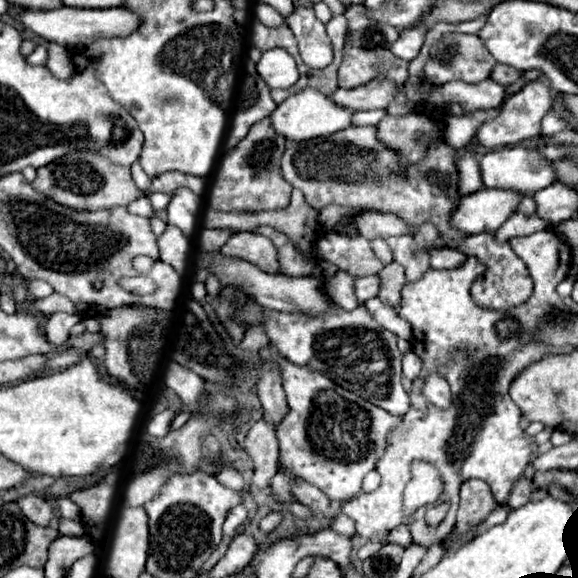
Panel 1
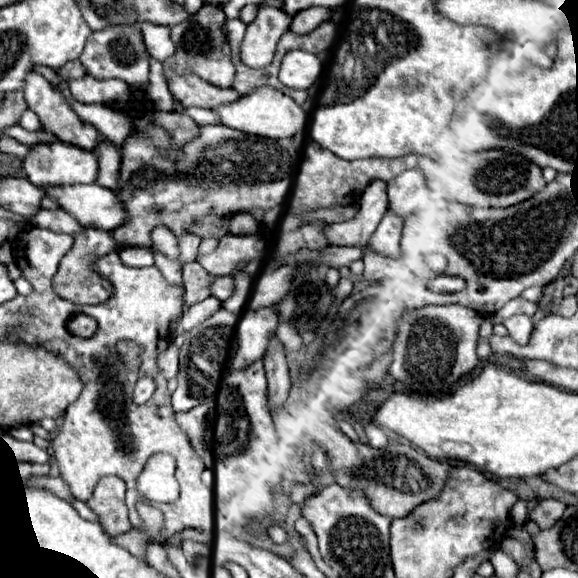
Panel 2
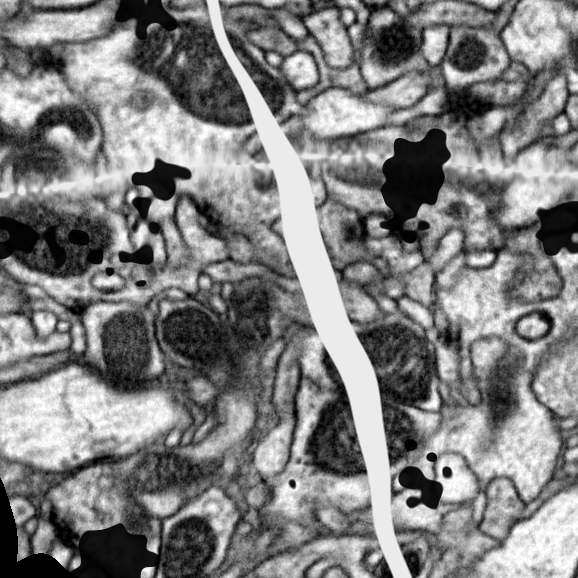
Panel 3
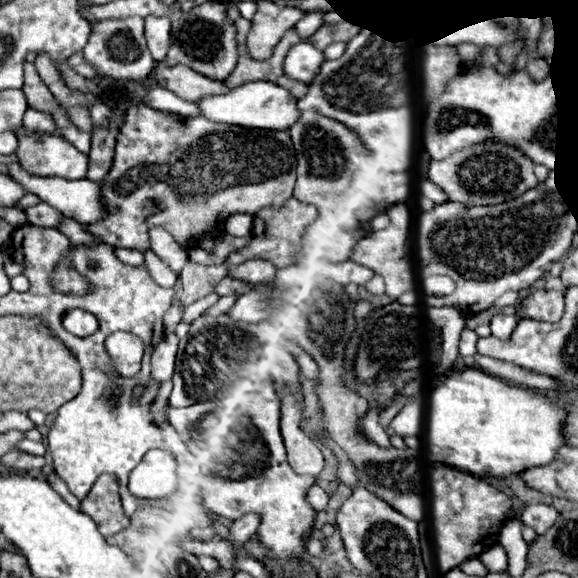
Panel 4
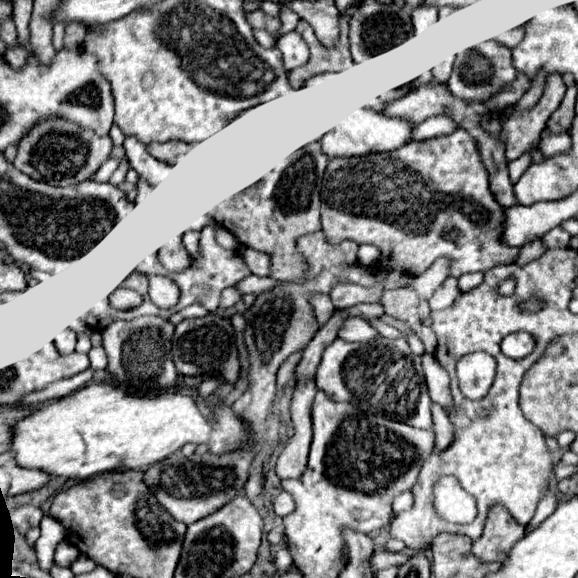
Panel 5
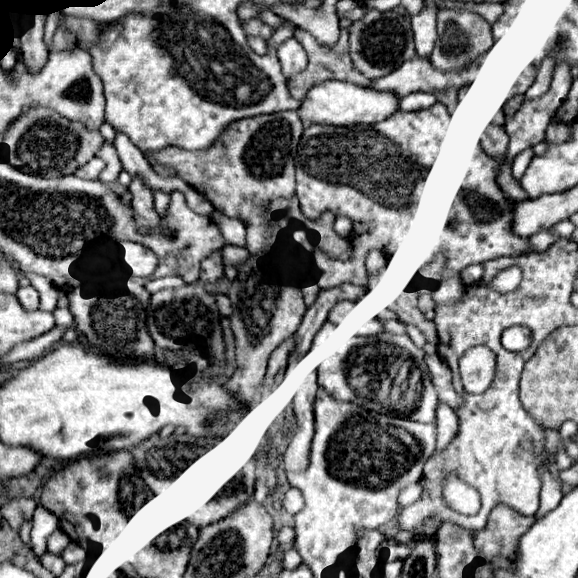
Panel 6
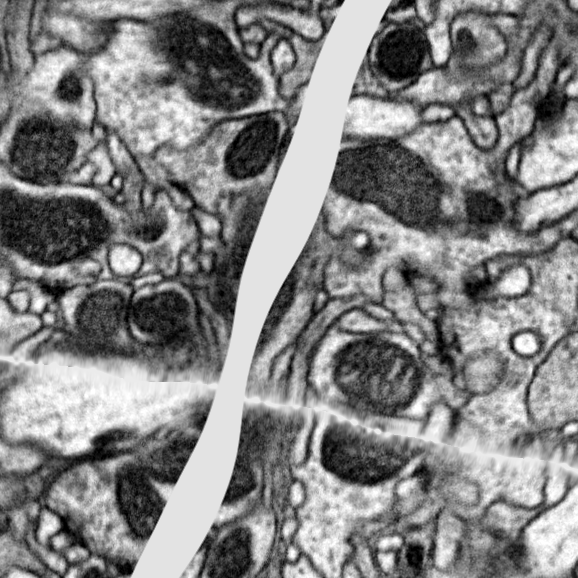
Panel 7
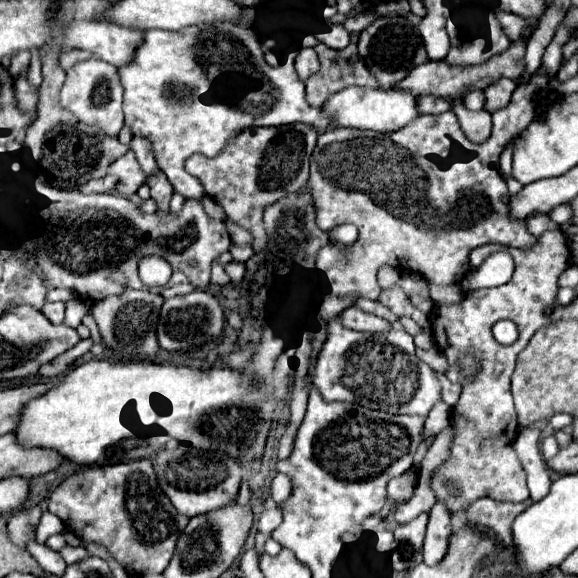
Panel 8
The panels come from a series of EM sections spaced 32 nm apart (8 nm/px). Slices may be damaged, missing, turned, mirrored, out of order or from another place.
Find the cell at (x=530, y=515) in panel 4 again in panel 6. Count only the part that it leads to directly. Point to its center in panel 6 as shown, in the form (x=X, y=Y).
(x=17, y=510)

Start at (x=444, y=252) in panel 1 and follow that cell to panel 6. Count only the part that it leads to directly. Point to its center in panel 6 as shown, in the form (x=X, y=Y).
(x=472, y=275)

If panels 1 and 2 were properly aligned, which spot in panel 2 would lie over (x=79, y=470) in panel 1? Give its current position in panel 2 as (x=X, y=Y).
(x=506, y=471)

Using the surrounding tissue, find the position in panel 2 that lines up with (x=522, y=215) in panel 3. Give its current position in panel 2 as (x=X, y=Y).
(x=90, y=214)

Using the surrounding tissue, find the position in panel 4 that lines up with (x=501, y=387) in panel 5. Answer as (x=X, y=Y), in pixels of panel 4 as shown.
(x=99, y=366)

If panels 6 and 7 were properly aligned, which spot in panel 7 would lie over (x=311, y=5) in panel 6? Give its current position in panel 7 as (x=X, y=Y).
(x=298, y=5)

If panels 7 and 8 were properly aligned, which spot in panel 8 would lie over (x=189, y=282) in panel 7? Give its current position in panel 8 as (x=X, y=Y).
(x=218, y=293)

